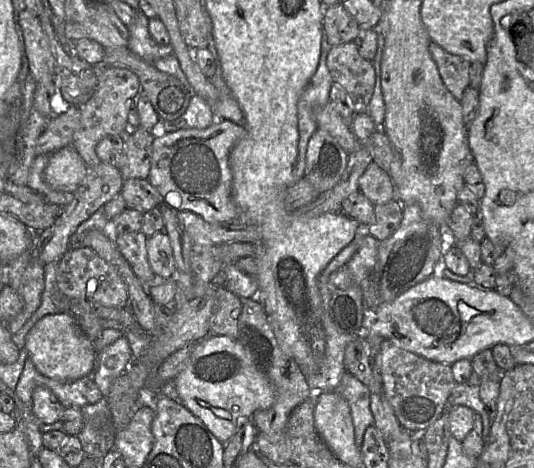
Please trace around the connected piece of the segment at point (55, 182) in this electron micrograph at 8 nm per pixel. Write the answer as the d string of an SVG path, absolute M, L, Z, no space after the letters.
M68 145L49 155L44 180L54 190L74 193L89 171L78 152Z

